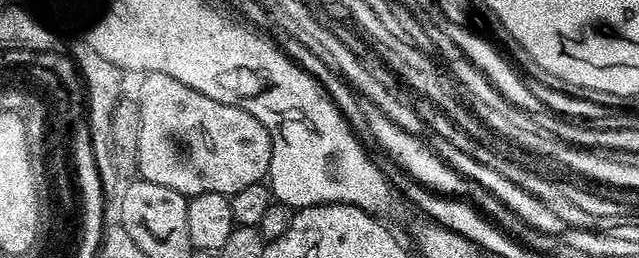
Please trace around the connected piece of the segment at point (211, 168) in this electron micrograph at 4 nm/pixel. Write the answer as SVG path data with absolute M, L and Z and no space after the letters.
M150 72L141 80L144 81L140 84L140 117L138 117L138 123L143 127L143 131L139 138L141 158L138 159L137 166L139 168L139 175L143 179L150 182L158 182L158 186L170 186L170 190L178 190L178 194L189 198L203 192L217 192L230 198L235 192L242 190L242 186L261 183L267 177L268 157L270 155L268 131L264 129L262 122L258 122L258 118L254 118L249 112L242 110L238 106L230 106L226 102L218 102L214 98L206 98L206 94L202 94L182 82L178 82L178 78L170 78L170 74Z

